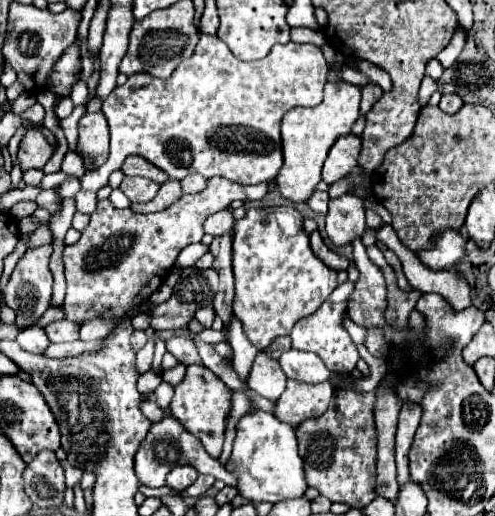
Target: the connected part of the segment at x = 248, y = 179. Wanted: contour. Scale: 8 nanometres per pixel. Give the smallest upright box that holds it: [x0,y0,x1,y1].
[74,34,326,214]

